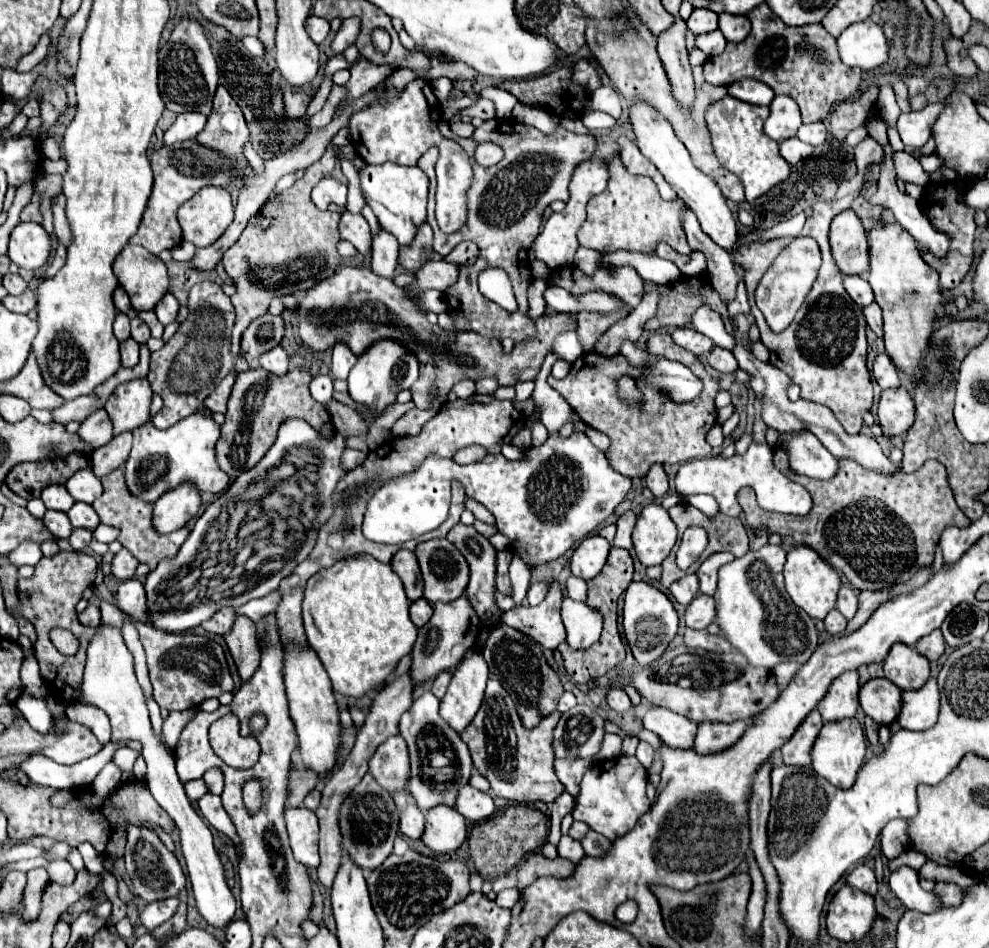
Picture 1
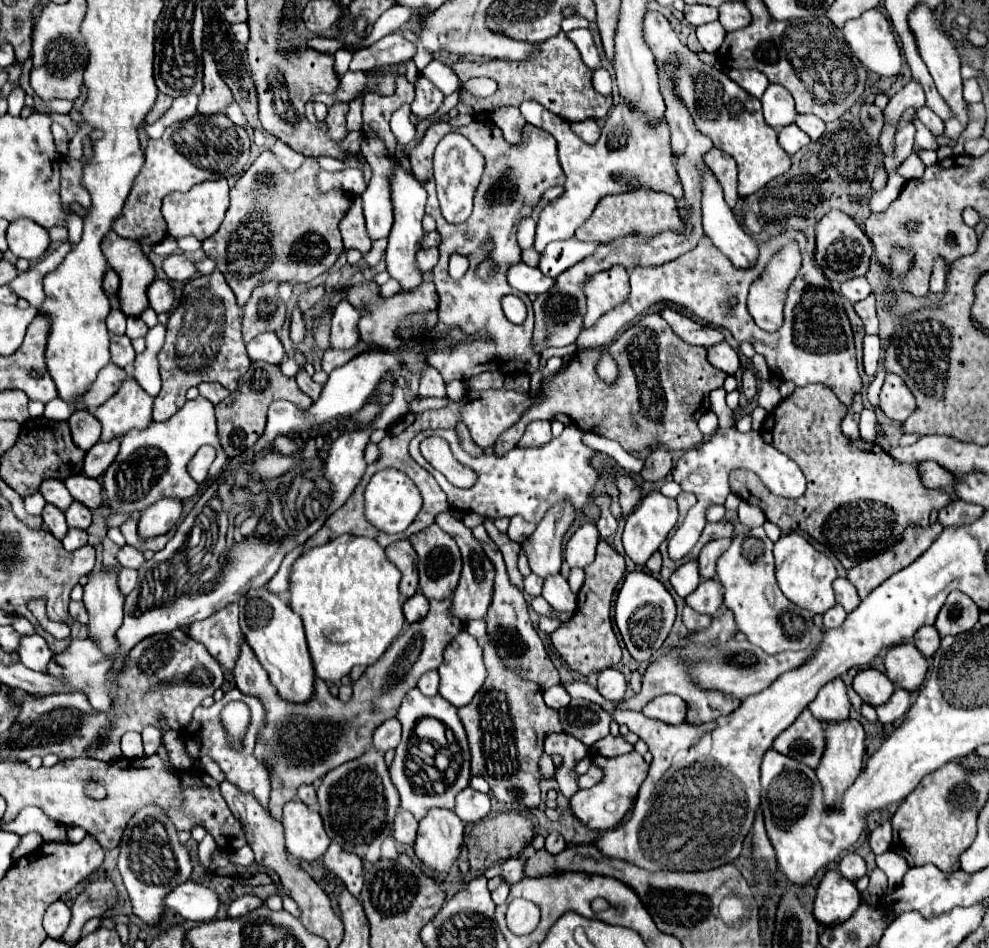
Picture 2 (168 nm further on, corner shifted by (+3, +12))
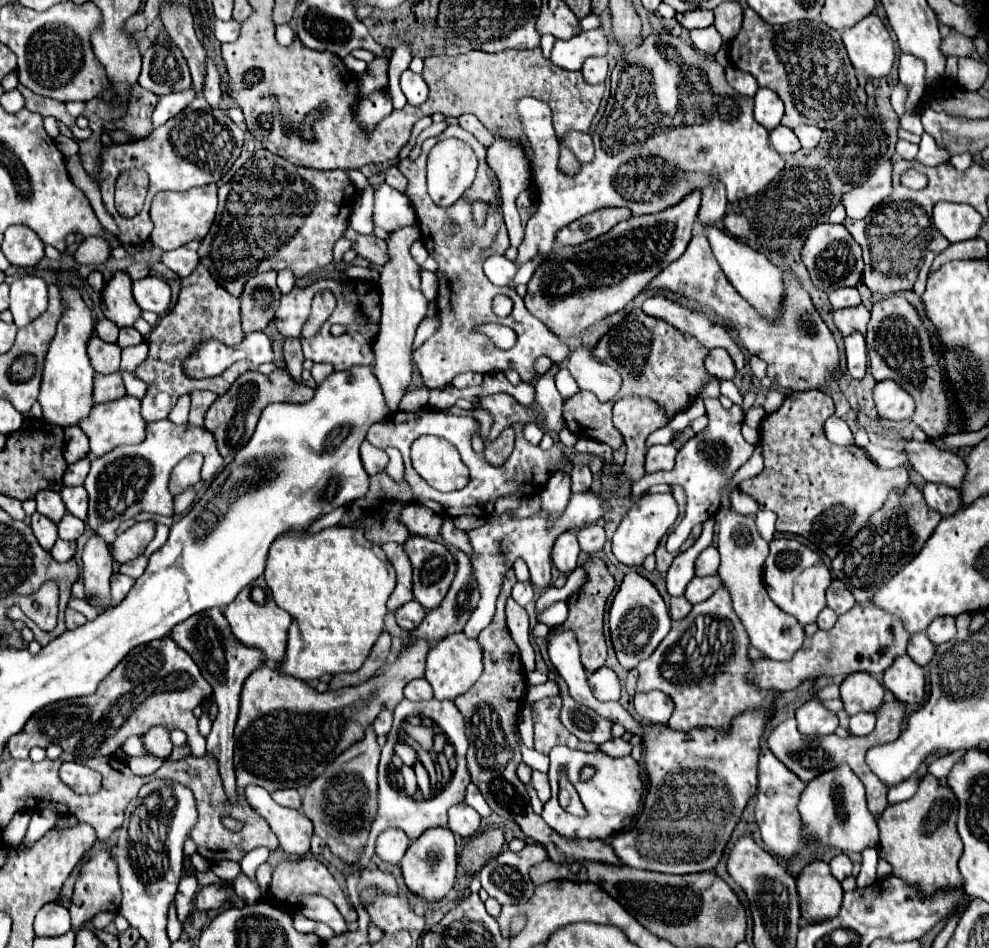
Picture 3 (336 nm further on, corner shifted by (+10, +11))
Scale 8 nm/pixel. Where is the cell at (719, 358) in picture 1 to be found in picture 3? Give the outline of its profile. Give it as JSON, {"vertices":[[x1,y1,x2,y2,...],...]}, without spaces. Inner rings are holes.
{"vertices":[[712,349,704,363,706,363,706,371,718,379,732,379,736,373,734,363,724,349]]}

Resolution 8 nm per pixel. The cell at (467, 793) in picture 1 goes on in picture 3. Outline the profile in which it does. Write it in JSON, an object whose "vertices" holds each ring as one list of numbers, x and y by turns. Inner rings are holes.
{"vertices":[[466,801,456,803,448,811,448,829,462,837,472,837,480,831,480,815]]}

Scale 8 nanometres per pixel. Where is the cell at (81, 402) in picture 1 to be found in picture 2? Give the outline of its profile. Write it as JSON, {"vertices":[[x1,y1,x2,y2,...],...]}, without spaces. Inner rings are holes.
{"vertices":[[107,364,103,370,99,370,97,380,89,388,89,394,85,394,85,398,81,398,81,406,87,408,89,412,93,412,103,402,107,402,113,394,117,394,117,390,121,388,121,384,125,380,127,380,127,372,123,368]]}

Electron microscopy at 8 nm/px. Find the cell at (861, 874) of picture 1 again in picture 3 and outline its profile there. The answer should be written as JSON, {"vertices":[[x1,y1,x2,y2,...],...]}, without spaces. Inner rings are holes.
{"vertices":[[840,853,830,861,830,869,838,881,844,881,846,877,852,875,852,861,844,853]]}

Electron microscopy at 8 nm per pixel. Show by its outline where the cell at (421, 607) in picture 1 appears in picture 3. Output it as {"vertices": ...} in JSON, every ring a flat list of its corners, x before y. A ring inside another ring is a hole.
{"vertices":[[410,601,410,603,404,603,394,615,396,615,396,623,402,629,414,631,420,625,420,621,424,619,426,611,424,611,424,607,418,601]]}

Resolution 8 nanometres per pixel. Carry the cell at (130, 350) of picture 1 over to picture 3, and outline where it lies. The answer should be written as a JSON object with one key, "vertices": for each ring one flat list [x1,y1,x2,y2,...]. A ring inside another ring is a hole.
{"vertices":[[96,335,88,343,88,355,96,373,114,373,120,369,120,347,116,343,106,343]]}

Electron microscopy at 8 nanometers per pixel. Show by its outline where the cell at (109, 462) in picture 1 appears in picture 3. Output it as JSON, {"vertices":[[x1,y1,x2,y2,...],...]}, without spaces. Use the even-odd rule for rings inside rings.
{"vertices":[[86,455,78,463,68,465,68,469,64,473,64,485,82,485,86,475,88,475,88,471,90,471,90,457]]}

